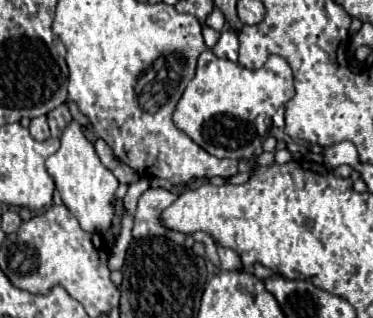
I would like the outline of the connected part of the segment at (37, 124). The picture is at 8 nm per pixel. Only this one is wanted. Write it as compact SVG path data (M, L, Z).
M38 116L30 122L30 134L34 140L48 140L50 138L50 128L48 128L48 122L46 122L46 116Z

